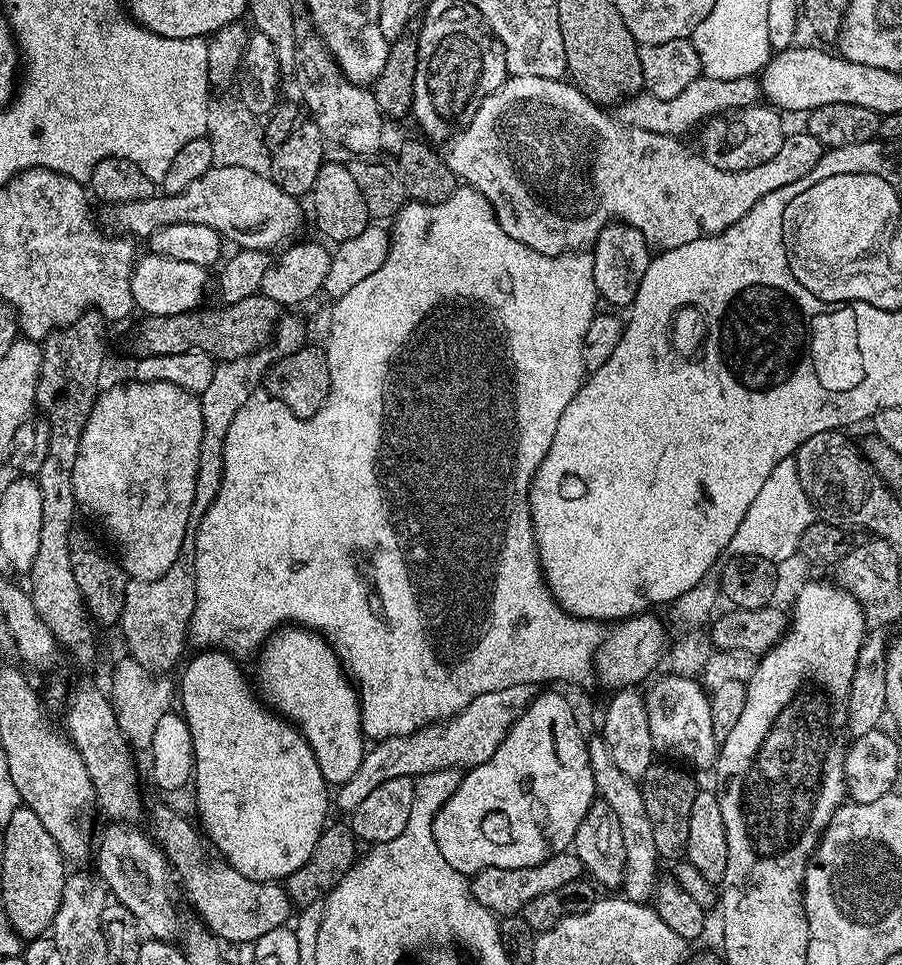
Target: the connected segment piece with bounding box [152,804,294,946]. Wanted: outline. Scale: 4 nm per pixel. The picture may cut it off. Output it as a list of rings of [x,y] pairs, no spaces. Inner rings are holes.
[[[168,804],[154,805],[152,820],[156,823],[156,844],[168,857],[175,875],[188,880],[188,896],[196,907],[195,915],[217,940],[248,946],[262,938],[262,934],[283,928],[293,919],[294,905],[283,883],[251,880],[238,874],[238,870],[231,868],[222,858],[208,859],[204,852],[205,845],[194,824],[192,829],[191,822],[179,816]]]

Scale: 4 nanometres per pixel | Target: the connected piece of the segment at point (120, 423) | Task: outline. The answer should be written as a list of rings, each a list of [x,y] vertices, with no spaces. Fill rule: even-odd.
[[[133,379],[132,384],[116,384],[113,388],[105,387],[99,393],[86,418],[86,426],[82,430],[82,442],[78,446],[78,462],[74,462],[74,494],[76,503],[81,509],[84,508],[100,520],[100,524],[116,539],[120,547],[121,556],[118,556],[118,563],[125,573],[133,580],[153,580],[162,578],[170,566],[180,559],[180,553],[184,551],[184,540],[189,536],[188,523],[190,522],[191,504],[195,498],[195,482],[199,470],[199,454],[202,450],[202,406],[200,397],[195,392],[187,392],[180,386],[172,385],[164,381],[140,381]]]

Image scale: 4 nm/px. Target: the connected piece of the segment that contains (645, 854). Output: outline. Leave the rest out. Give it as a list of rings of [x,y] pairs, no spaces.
[[[600,734],[588,740],[588,761],[590,770],[594,774],[597,793],[608,806],[613,807],[614,814],[621,823],[622,846],[625,847],[626,855],[626,870],[621,884],[623,895],[625,899],[647,903],[655,893],[660,859],[654,841],[654,830],[651,829],[650,818],[647,817],[646,804],[642,799],[639,783],[616,767],[610,747]]]

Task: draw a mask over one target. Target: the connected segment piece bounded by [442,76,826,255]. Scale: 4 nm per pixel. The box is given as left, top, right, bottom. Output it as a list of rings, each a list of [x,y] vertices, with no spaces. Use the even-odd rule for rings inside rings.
[[[508,76],[505,81],[501,88],[494,89],[477,106],[472,121],[460,133],[457,131],[451,137],[452,141],[449,139],[443,145],[445,148],[442,148],[442,155],[446,166],[450,166],[457,181],[463,182],[469,188],[475,188],[487,198],[502,230],[506,230],[506,234],[510,234],[510,238],[514,238],[514,242],[522,242],[522,246],[530,246],[530,250],[534,250],[538,254],[562,255],[565,252],[591,249],[596,243],[598,234],[609,222],[634,226],[634,230],[642,233],[649,246],[656,250],[686,246],[686,242],[694,242],[702,236],[719,236],[730,226],[734,226],[734,222],[741,220],[759,200],[766,198],[766,194],[774,194],[774,190],[782,190],[782,186],[790,186],[790,182],[798,182],[798,178],[806,178],[806,174],[810,174],[810,170],[814,170],[814,166],[818,166],[818,162],[824,157],[826,151],[824,145],[818,142],[818,138],[814,138],[806,130],[800,130],[793,136],[792,133],[785,135],[782,150],[778,150],[778,154],[774,154],[774,158],[762,162],[762,166],[753,166],[751,170],[738,170],[737,172],[718,170],[718,166],[710,166],[710,162],[706,162],[699,151],[693,150],[691,152],[683,144],[685,142],[683,139],[651,132],[645,128],[637,128],[631,122],[619,124],[618,121],[611,120],[604,113],[607,111],[601,105],[586,99],[575,84],[567,79],[551,80],[550,78],[530,78],[529,76]]]

